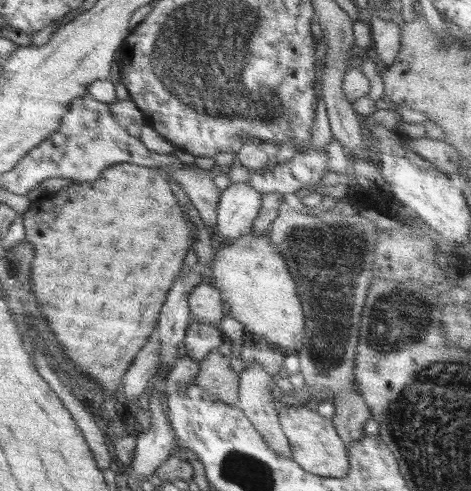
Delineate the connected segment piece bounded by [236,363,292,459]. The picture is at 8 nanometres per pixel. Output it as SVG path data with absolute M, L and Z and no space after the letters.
M250 363L245 364L246 367L240 373L239 377L239 397L236 402L236 406L246 414L246 418L253 424L253 428L261 434L262 438L266 441L266 444L286 456L286 458L292 458L292 451L290 451L290 443L286 438L285 433L282 431L281 424L278 418L278 411L274 408L274 396L272 396L272 386L274 383L273 376L270 376L266 370L264 370L262 364Z

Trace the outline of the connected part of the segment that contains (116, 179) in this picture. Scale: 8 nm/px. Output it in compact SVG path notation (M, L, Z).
M120 163L106 168L93 182L72 183L56 194L38 199L21 216L23 228L25 229L25 238L34 248L30 278L32 278L34 296L38 300L38 310L42 312L48 328L52 330L54 338L58 340L62 352L72 362L72 366L80 368L80 372L86 374L86 376L90 374L90 378L96 380L96 384L102 385L104 394L108 398L112 398L121 386L127 368L132 364L138 351L146 344L157 327L162 305L167 298L168 292L173 288L176 276L182 270L186 253L190 251L190 246L192 246L192 239L195 239L192 228L188 226L184 218L183 209L178 205L177 198L171 192L171 186L166 177L160 175L156 168Z

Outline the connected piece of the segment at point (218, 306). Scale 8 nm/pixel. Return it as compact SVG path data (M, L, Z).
M205 283L198 284L188 296L188 306L193 319L204 323L221 321L225 317L226 305L217 289Z

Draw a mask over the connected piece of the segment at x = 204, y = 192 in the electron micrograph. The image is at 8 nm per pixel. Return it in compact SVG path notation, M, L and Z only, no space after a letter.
M195 164L184 165L177 170L169 166L158 168L163 168L166 176L186 193L206 227L213 230L217 225L217 208L221 195L221 190L213 182L216 176L214 172L201 170Z

